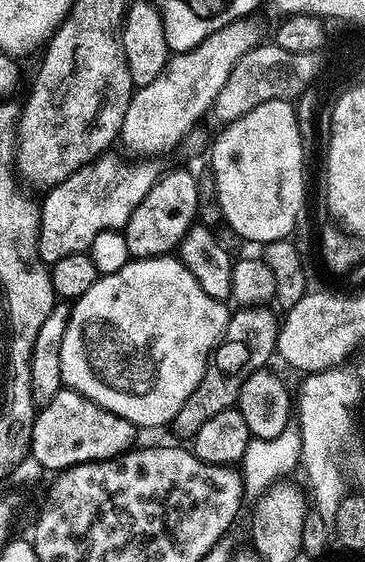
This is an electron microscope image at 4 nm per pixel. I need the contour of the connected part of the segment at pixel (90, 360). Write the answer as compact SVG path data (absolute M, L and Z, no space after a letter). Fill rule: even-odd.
M175 255L133 258L128 261L126 266L122 266L122 270L118 270L114 274L99 276L94 282L94 286L90 286L90 290L86 290L86 294L79 296L71 305L66 330L62 334L62 350L60 351L63 387L72 388L78 394L90 398L90 402L98 402L98 406L118 414L118 418L126 418L130 423L135 424L137 429L163 429L163 424L164 427L171 425L178 410L182 410L182 402L186 402L186 398L190 398L190 394L194 394L194 386L198 386L198 382L202 382L202 374L206 374L208 361L212 359L212 351L216 349L220 339L224 336L229 315L229 305L210 298L210 294L206 294L206 290L202 290L202 286L198 286L194 274L190 274L190 270L186 270L186 266Z

